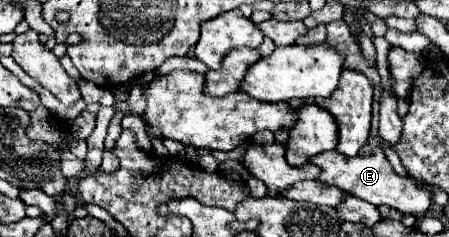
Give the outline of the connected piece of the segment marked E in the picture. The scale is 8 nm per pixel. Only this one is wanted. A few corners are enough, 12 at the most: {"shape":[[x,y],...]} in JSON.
{"shape":[[382,146],[310,162],[320,180],[374,206],[426,216],[432,192],[398,176]]}

